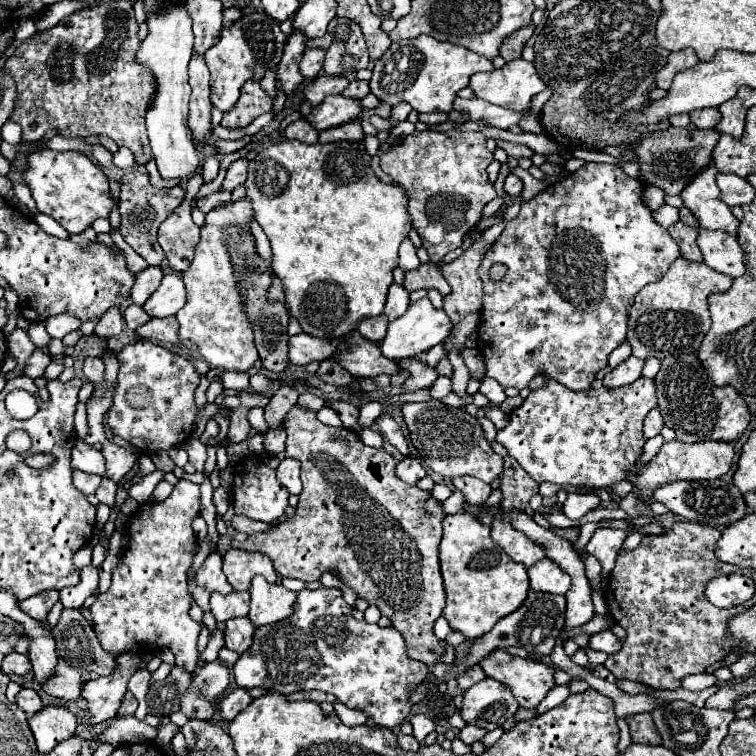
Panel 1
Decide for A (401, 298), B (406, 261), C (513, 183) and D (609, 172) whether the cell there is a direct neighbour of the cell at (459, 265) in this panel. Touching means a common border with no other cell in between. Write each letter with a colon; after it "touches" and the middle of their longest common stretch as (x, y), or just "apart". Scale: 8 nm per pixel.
A: apart
B: apart
C: apart
D: touches (480, 278)

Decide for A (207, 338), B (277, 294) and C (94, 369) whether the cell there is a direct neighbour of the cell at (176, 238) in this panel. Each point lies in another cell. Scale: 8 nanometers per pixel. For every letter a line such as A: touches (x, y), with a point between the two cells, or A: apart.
A: touches (193, 253)
B: apart
C: apart

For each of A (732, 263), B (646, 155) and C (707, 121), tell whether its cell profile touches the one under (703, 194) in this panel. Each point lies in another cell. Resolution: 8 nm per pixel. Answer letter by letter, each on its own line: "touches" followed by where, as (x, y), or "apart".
A: touches (719, 230)
B: touches (695, 177)
C: apart

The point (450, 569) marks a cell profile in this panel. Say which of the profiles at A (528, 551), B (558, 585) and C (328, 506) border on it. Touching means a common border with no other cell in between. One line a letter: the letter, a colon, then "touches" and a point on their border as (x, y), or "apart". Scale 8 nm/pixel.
A: touches (505, 551)
B: touches (528, 578)
C: touches (439, 565)

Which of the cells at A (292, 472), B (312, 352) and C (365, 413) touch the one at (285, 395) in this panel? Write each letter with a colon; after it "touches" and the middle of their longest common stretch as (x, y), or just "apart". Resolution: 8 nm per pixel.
A: apart
B: apart
C: apart

